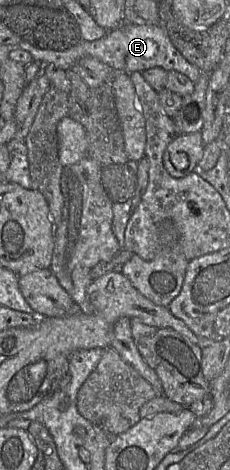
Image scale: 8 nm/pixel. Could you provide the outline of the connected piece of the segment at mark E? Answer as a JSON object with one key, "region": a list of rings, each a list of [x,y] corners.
{"region":[[[122,24],[114,30],[108,31],[106,36],[96,41],[81,41],[78,45],[65,52],[38,49],[22,40],[18,48],[29,52],[35,61],[69,70],[83,57],[90,56],[100,60],[119,72],[131,74],[143,72],[154,67],[161,67],[167,72],[178,71],[196,83],[202,71],[190,63],[181,52],[172,44],[172,41],[161,25],[154,24]]]}

